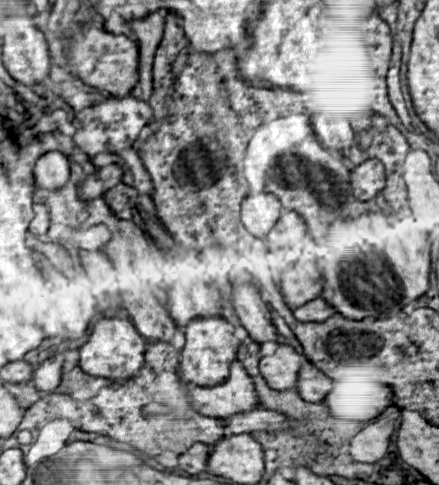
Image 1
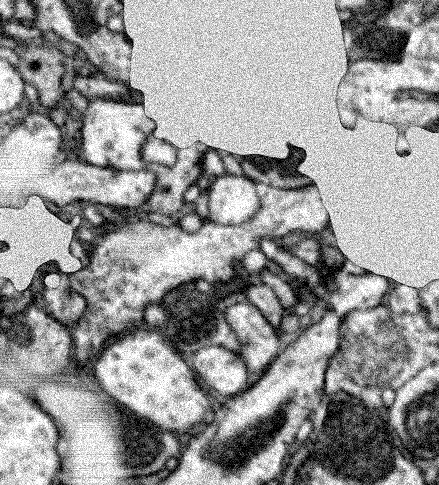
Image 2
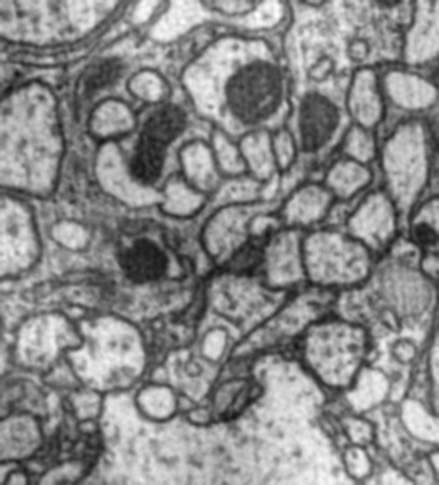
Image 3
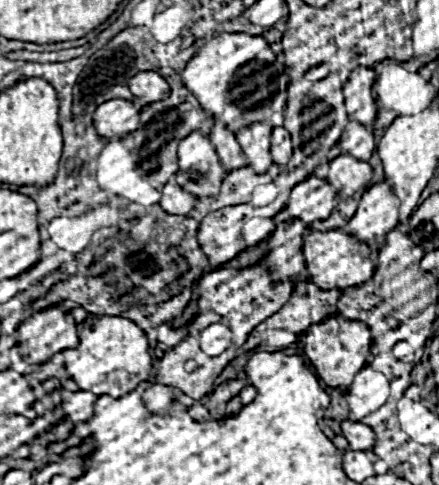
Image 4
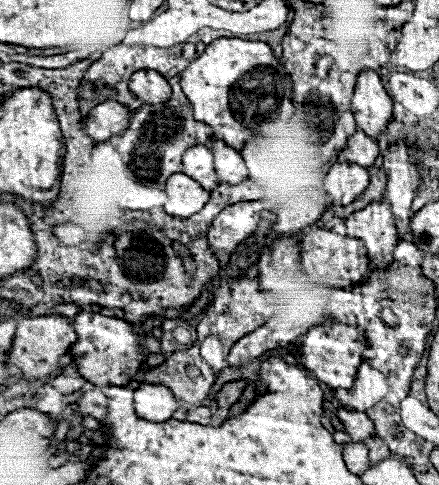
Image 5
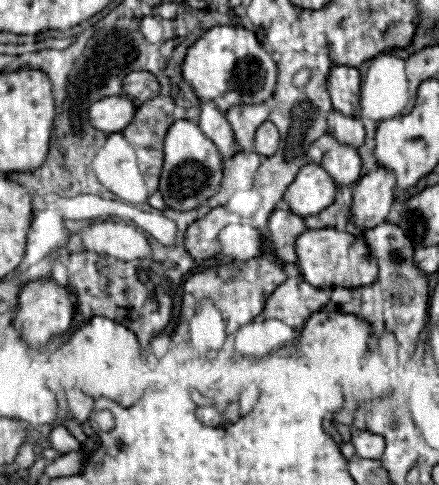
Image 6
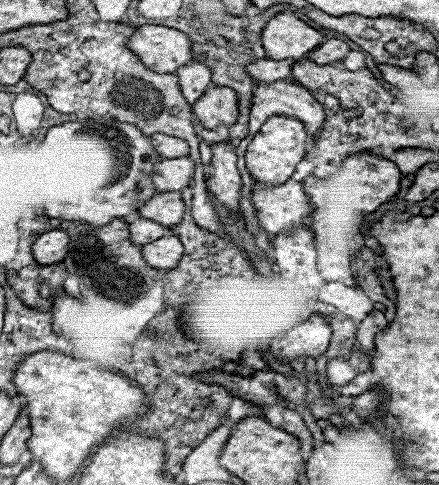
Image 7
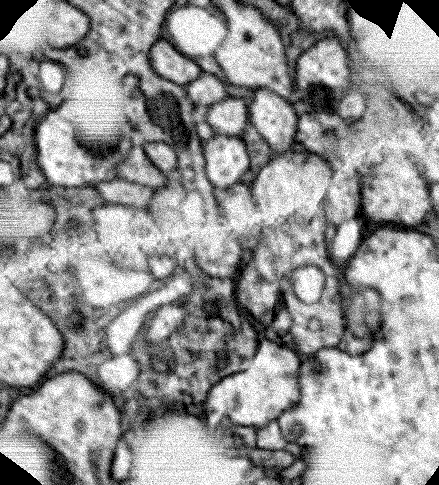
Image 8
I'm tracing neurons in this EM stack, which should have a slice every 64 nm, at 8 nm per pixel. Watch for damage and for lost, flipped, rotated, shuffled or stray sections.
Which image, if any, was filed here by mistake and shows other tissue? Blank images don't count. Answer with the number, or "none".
2

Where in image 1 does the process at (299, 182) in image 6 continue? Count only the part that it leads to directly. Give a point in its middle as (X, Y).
(253, 315)

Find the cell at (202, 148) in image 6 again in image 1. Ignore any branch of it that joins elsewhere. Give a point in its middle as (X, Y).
(289, 230)

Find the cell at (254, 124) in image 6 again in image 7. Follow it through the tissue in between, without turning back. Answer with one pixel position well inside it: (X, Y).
(176, 174)

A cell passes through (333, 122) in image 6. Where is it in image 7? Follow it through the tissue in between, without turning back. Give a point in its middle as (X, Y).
(194, 79)

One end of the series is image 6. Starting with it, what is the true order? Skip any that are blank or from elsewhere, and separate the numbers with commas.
6, 8, 4, 3, 5, 1, 7

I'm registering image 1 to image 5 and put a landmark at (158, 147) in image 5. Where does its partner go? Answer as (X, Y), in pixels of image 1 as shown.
(308, 184)

